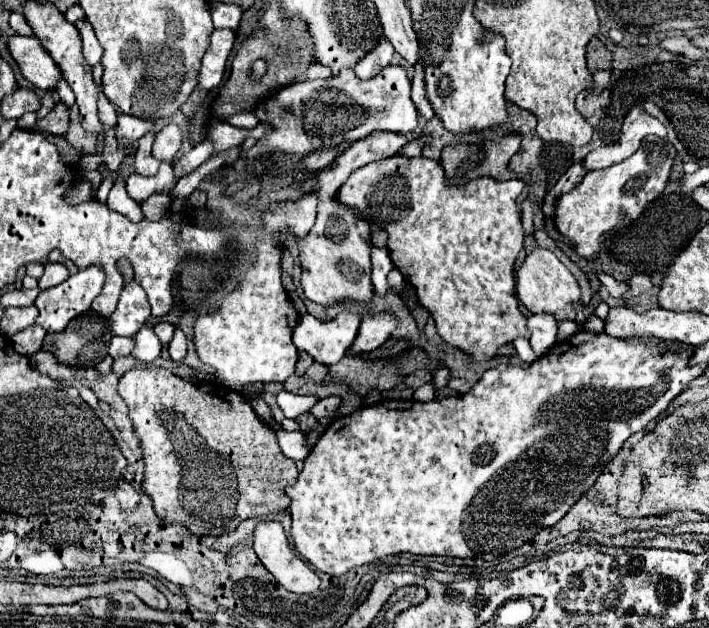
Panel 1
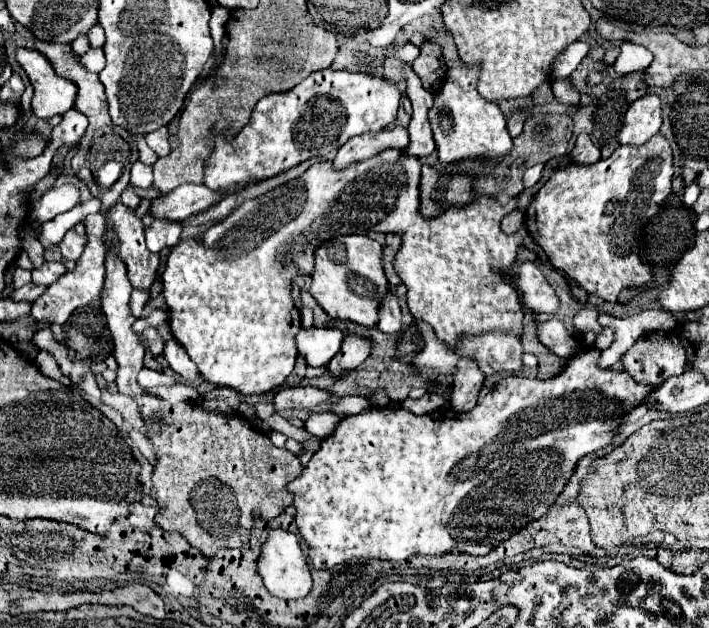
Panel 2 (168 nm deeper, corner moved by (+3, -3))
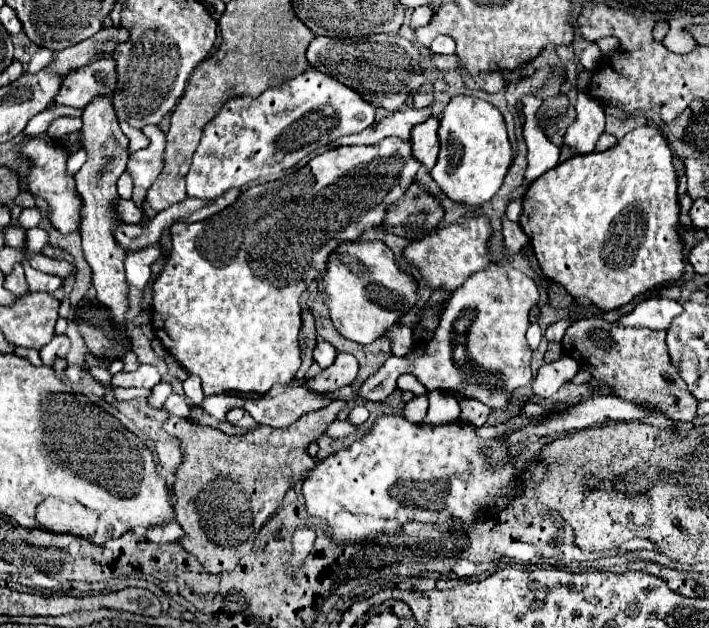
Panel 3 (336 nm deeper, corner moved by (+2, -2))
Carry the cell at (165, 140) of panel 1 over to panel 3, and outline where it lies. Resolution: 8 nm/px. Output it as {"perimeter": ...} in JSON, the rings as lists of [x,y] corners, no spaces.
{"perimeter":[[[144,126],[142,132],[150,140],[150,144],[148,144],[148,148],[132,154],[128,160],[128,170],[134,178],[132,202],[138,208],[144,208],[146,192],[152,186],[152,182],[158,178],[158,174],[162,172],[162,162],[164,162],[162,154],[164,154],[164,146],[166,146],[166,136],[158,126]]]}

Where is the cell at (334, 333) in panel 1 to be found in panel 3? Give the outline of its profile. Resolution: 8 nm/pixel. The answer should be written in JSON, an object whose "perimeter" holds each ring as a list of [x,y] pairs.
{"perimeter":[[[320,338],[316,344],[316,350],[314,350],[314,360],[318,362],[318,366],[328,368],[328,366],[332,366],[334,358],[336,358],[336,350],[332,350],[332,346],[328,346],[328,342],[324,342]]]}

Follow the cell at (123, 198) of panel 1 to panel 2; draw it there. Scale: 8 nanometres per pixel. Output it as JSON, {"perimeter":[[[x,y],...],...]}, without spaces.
{"perimeter":[[[101,213],[88,215],[82,221],[87,227],[87,235],[89,235],[89,243],[83,251],[83,255],[77,261],[75,271],[61,275],[53,285],[47,287],[47,291],[33,303],[31,308],[31,317],[35,321],[45,321],[49,325],[63,325],[69,315],[79,309],[85,307],[89,303],[93,303],[95,299],[99,299],[103,283],[105,283],[105,247],[101,247],[101,238],[105,230],[105,217]]]}

